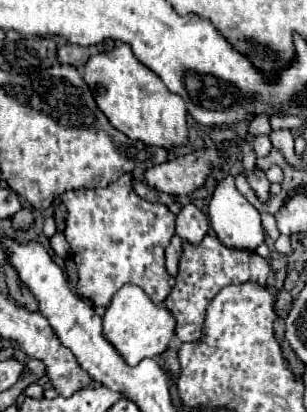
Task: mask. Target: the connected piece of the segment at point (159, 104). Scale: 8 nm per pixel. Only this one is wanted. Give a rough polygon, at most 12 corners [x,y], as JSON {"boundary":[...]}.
{"boundary":[[129,45],[91,57],[99,109],[129,139],[187,145],[183,97]]}

